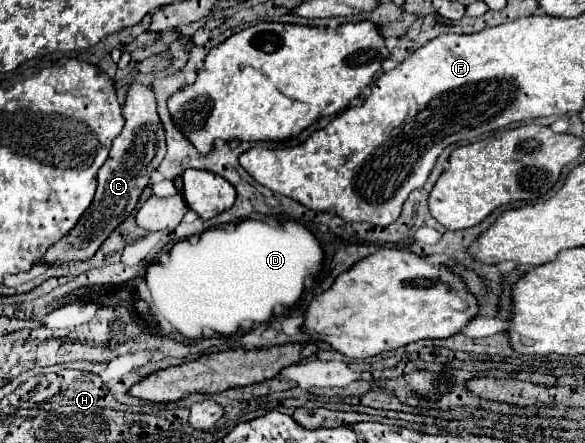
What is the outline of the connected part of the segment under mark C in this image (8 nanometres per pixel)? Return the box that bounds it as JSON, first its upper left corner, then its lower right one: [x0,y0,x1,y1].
[42,84,166,264]

